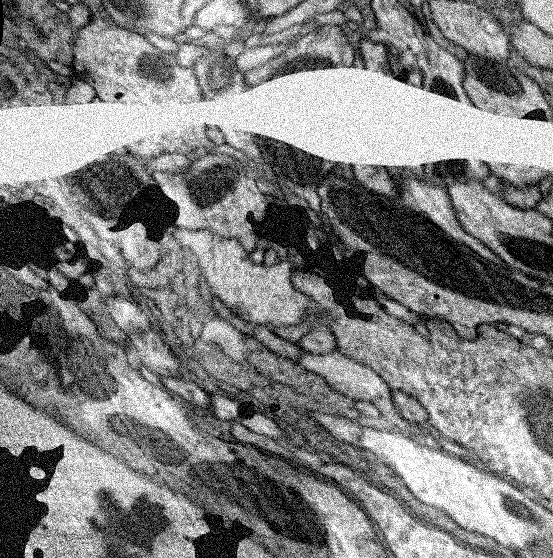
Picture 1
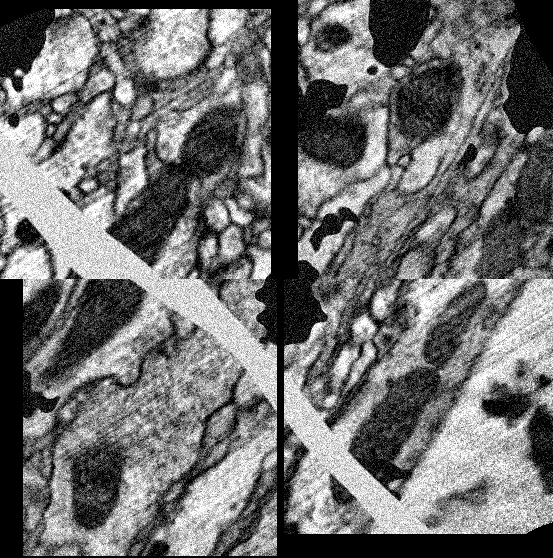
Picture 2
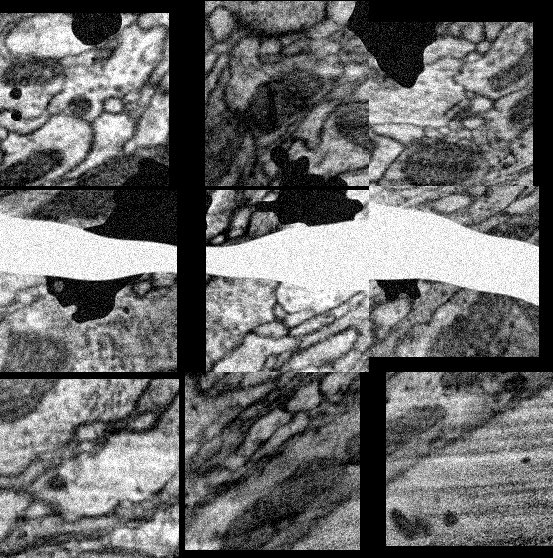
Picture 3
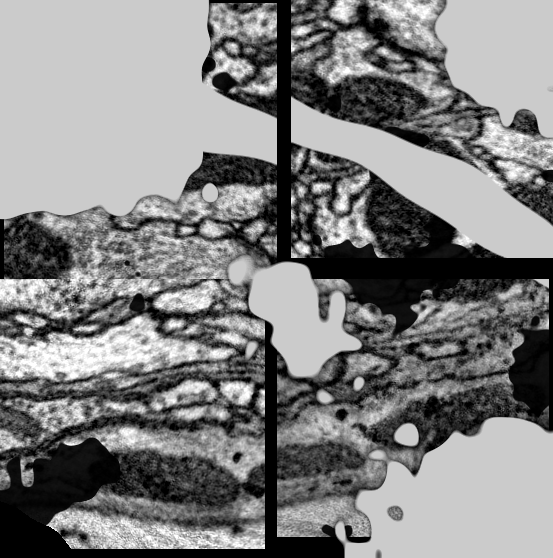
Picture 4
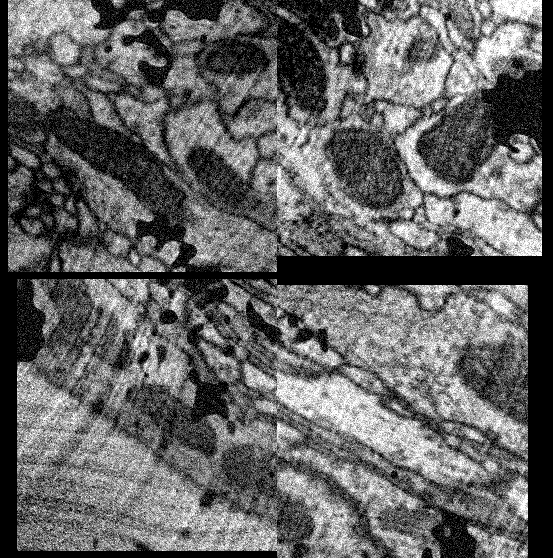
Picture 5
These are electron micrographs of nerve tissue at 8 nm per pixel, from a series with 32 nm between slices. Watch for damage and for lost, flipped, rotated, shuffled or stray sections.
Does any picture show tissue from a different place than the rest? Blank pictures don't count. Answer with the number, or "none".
none

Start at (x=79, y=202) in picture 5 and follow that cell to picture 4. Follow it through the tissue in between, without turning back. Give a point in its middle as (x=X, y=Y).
(x=249, y=232)

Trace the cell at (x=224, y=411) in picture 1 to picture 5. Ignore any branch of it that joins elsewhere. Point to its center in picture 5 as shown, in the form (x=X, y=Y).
(x=256, y=378)

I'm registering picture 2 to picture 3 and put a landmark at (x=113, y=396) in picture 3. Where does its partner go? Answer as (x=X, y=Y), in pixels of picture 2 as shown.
(x=176, y=457)

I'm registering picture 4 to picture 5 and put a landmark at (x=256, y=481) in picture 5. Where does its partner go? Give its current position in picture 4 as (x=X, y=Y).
(x=193, y=494)

